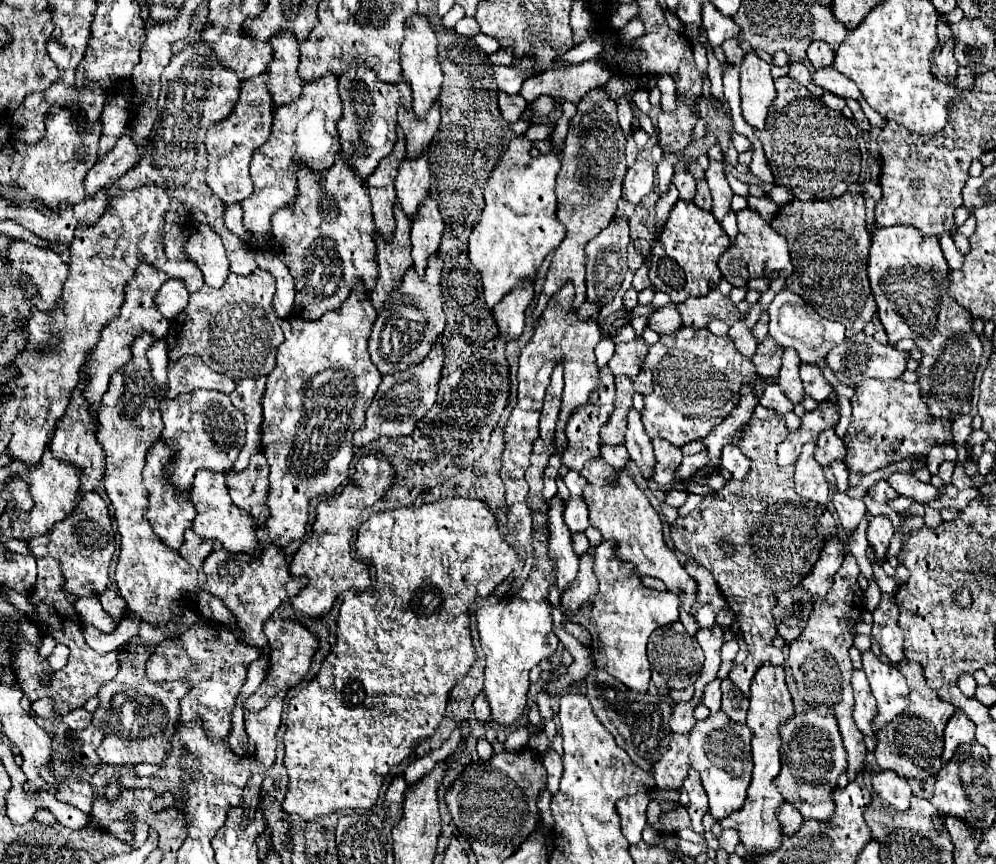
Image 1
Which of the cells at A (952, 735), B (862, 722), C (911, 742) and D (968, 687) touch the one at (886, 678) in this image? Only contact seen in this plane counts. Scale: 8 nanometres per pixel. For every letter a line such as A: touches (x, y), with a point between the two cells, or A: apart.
A: apart
B: touches (873, 697)
C: touches (908, 697)
D: apart

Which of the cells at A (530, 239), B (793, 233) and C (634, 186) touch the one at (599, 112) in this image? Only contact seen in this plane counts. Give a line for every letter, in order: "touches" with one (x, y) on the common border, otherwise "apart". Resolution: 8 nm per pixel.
A: touches (558, 204)
B: apart
C: touches (623, 180)

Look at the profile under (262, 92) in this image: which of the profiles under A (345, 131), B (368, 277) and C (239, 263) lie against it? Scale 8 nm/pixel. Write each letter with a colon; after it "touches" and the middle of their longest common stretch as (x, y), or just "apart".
A: apart
B: apart
C: touches (207, 150)

